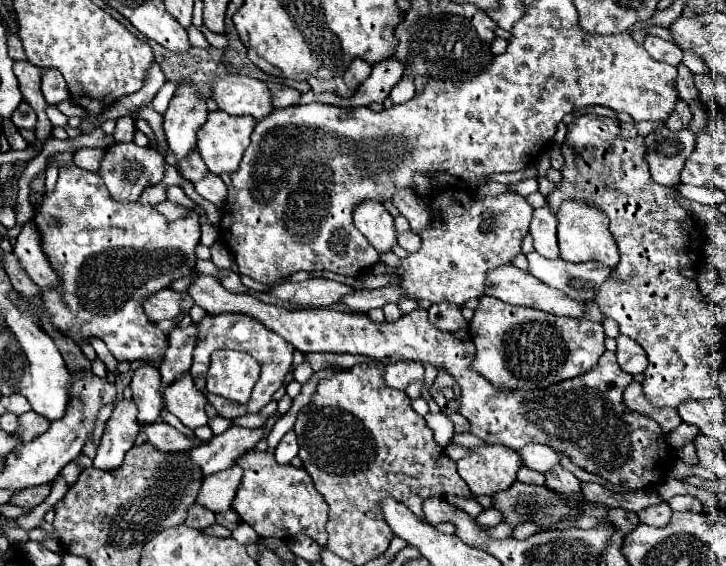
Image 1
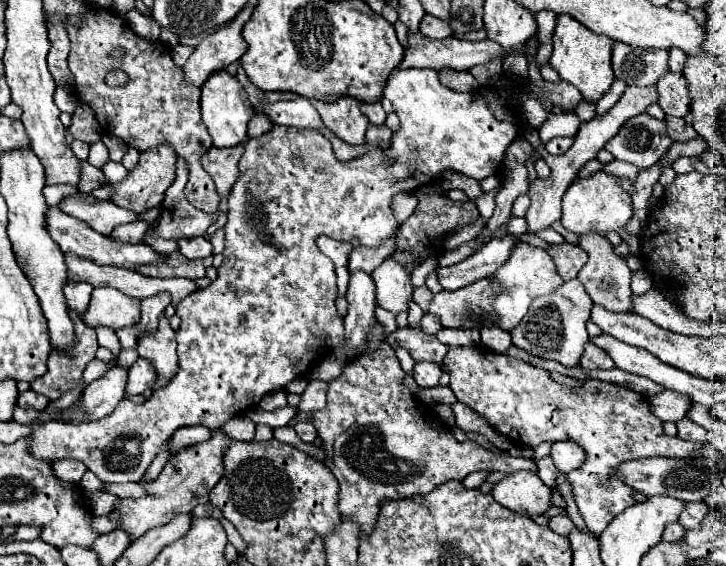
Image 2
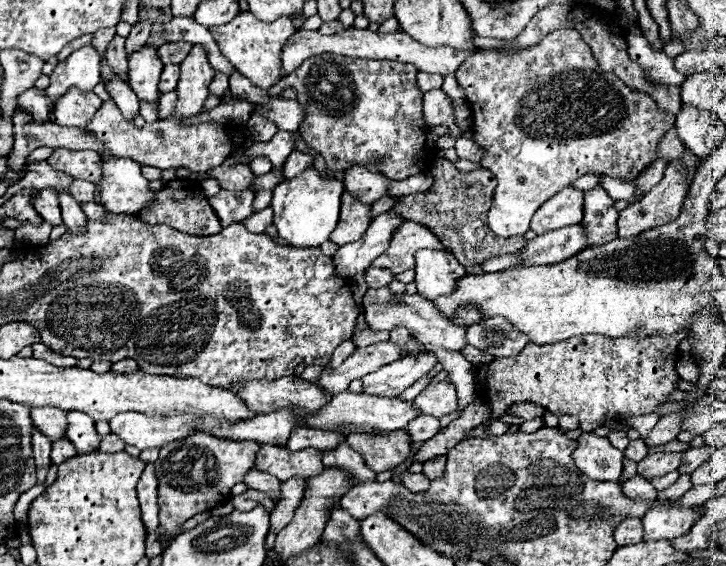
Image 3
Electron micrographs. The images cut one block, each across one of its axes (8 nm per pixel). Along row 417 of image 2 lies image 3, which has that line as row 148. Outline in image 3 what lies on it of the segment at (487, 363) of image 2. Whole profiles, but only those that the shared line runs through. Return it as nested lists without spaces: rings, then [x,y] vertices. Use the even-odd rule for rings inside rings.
[[[560,28],[528,50],[504,56],[490,50],[480,50],[470,60],[464,60],[456,72],[456,82],[464,90],[464,98],[474,114],[472,140],[484,148],[482,168],[490,170],[498,186],[488,210],[488,226],[502,238],[522,236],[530,230],[530,220],[536,208],[542,206],[558,188],[572,184],[588,172],[608,174],[610,178],[636,180],[656,160],[660,138],[674,126],[674,118],[658,112],[654,100],[644,92],[626,88],[612,72],[598,68],[590,46],[574,28]]]

